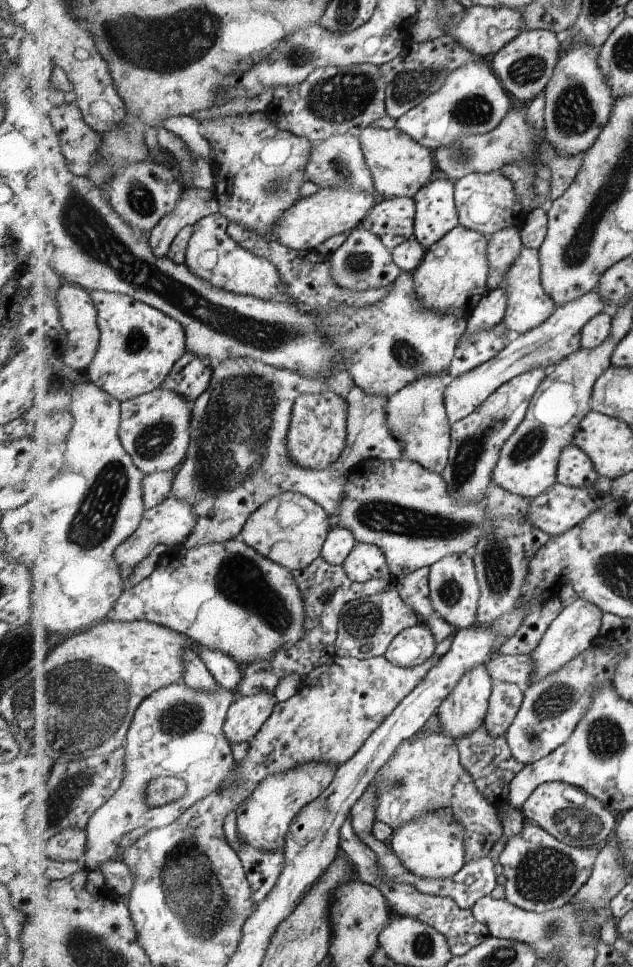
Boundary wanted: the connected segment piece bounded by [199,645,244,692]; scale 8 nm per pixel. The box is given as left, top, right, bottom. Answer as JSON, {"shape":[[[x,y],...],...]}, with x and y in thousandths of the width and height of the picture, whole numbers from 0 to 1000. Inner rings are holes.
{"shape":[[[318,667],[314,679],[324,685],[348,710],[373,716],[384,702],[384,692],[365,678]]]}

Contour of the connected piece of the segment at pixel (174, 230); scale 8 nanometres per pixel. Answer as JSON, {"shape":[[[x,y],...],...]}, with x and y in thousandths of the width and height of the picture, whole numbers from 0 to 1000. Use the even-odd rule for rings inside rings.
{"shape":[[[308,192],[292,193],[281,213],[273,219],[264,221],[235,242],[237,254],[245,266],[265,266],[276,246],[295,234],[306,234],[311,230],[321,229],[321,225],[338,220],[348,220],[348,210],[340,196],[327,198]]]}

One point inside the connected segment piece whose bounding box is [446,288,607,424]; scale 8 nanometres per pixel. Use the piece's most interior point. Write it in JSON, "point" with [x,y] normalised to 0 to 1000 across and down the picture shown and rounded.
{"point":[885,347]}

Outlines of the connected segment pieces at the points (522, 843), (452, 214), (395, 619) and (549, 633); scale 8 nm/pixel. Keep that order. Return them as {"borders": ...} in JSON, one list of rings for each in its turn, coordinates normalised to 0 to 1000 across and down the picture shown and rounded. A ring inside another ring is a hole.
{"borders":[[[[833,849],[826,860],[807,867],[787,890],[799,909],[799,931],[823,940],[864,944],[889,940],[934,909],[949,876],[905,876],[872,865],[861,856]]],[[[711,185],[687,186],[656,204],[654,246],[675,259],[727,233],[719,206],[720,190]]],[[[624,608],[553,622],[543,628],[539,638],[531,663],[534,681],[558,679],[586,681],[600,677],[607,678],[616,671],[618,664],[622,664],[632,655],[667,643],[654,629],[640,623]]],[[[912,620],[899,628],[893,628],[877,642],[870,643],[848,671],[839,676],[844,693],[834,709],[856,705],[859,702],[877,698],[897,686],[905,685],[929,671],[940,668],[949,651],[949,639],[953,633],[934,623]]]]}

